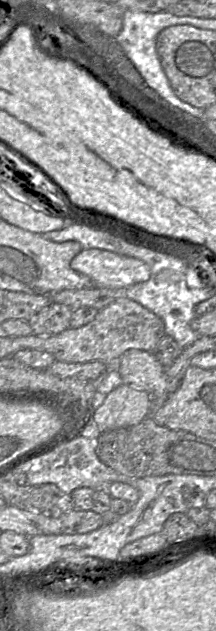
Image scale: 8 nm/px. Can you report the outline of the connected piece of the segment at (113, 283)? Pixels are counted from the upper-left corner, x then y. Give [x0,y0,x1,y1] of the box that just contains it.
[70,248,151,289]

